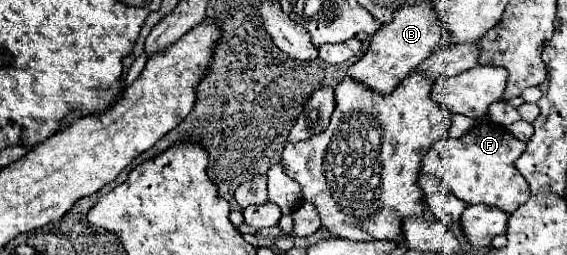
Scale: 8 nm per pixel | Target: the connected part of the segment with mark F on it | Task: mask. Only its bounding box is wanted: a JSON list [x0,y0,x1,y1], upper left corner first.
[421,123,529,215]

